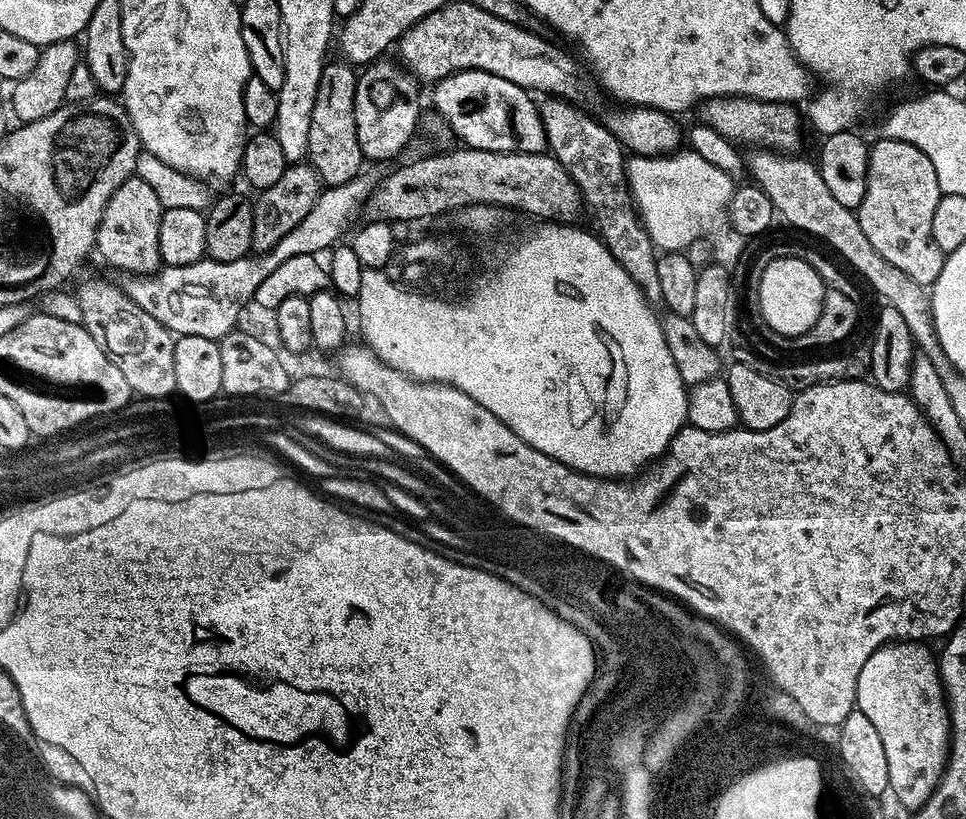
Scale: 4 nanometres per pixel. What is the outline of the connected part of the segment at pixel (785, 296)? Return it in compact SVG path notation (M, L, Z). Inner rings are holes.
M778 257L770 262L758 276L754 300L759 305L759 312L765 320L765 327L795 338L806 334L806 330L810 330L810 326L818 322L818 314L822 314L825 287L822 278L818 278L814 266L798 258Z

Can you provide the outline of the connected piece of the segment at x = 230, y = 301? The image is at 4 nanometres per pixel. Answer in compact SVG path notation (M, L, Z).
M361 174L345 184L325 187L314 202L314 210L310 210L310 214L306 214L306 218L302 218L302 222L298 222L298 226L294 226L294 230L284 235L268 252L249 254L234 262L205 258L190 266L164 266L146 276L132 274L125 279L128 281L123 281L123 290L142 306L142 310L146 310L146 314L150 314L150 318L158 318L158 322L176 336L197 336L218 342L239 325L236 323L244 307L253 303L258 286L262 286L262 281L273 270L278 270L282 262L298 254L316 256L320 252L327 253L343 237L340 235L353 227L352 219L359 212L361 215L372 195L374 184L366 176Z

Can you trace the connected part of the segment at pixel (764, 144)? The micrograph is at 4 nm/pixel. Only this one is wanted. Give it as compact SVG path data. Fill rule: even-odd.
M719 96L713 100L705 100L702 104L704 108L703 123L709 125L718 132L720 136L724 136L727 140L735 142L737 145L759 146L761 148L770 148L773 152L783 152L792 154L797 151L796 148L800 144L800 120L802 124L802 116L795 111L797 110L791 104L781 104L780 102L766 102L765 100L755 100L754 98L746 98L745 96Z

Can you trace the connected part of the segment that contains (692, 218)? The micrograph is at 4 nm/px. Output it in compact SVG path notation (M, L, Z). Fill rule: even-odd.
M675 150L668 155L629 155L626 160L627 186L636 215L661 253L684 252L690 242L701 239L719 220L725 219L734 191L733 177L718 170L697 152Z

